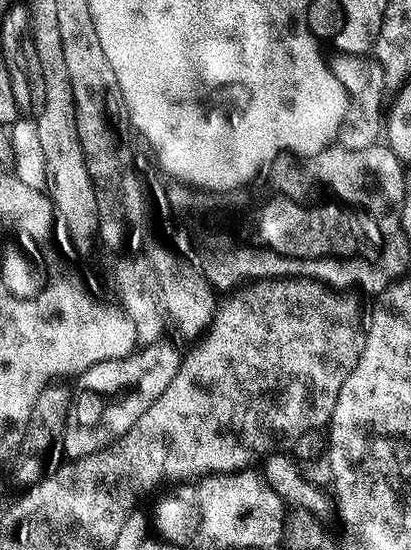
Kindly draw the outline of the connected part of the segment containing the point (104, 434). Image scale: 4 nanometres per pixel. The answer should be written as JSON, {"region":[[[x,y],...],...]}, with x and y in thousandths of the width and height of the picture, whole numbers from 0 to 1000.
{"region":[[[372,618],[345,627],[331,640],[212,669],[192,684],[207,704],[185,711],[165,773],[217,775],[219,820],[255,816],[299,795],[316,778],[406,713],[406,698],[426,691],[445,656],[443,638],[431,638],[411,622]]]}

